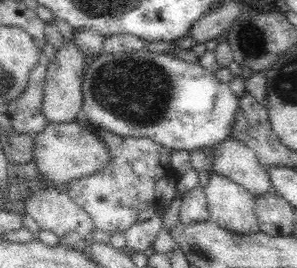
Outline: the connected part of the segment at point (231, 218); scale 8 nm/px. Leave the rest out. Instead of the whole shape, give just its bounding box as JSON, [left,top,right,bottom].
[204,172,260,235]

